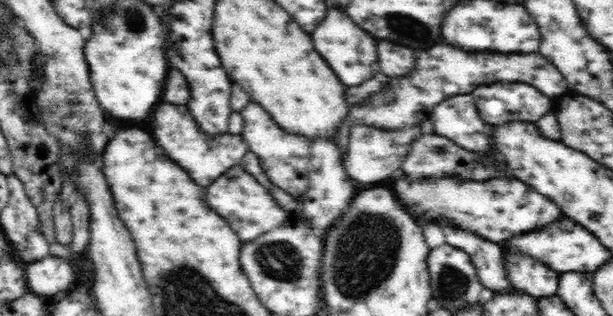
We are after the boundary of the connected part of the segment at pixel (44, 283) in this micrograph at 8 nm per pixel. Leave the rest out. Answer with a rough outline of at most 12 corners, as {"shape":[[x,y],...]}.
{"shape":[[49,254],[26,264],[33,293],[53,296],[75,282],[69,259]]}

